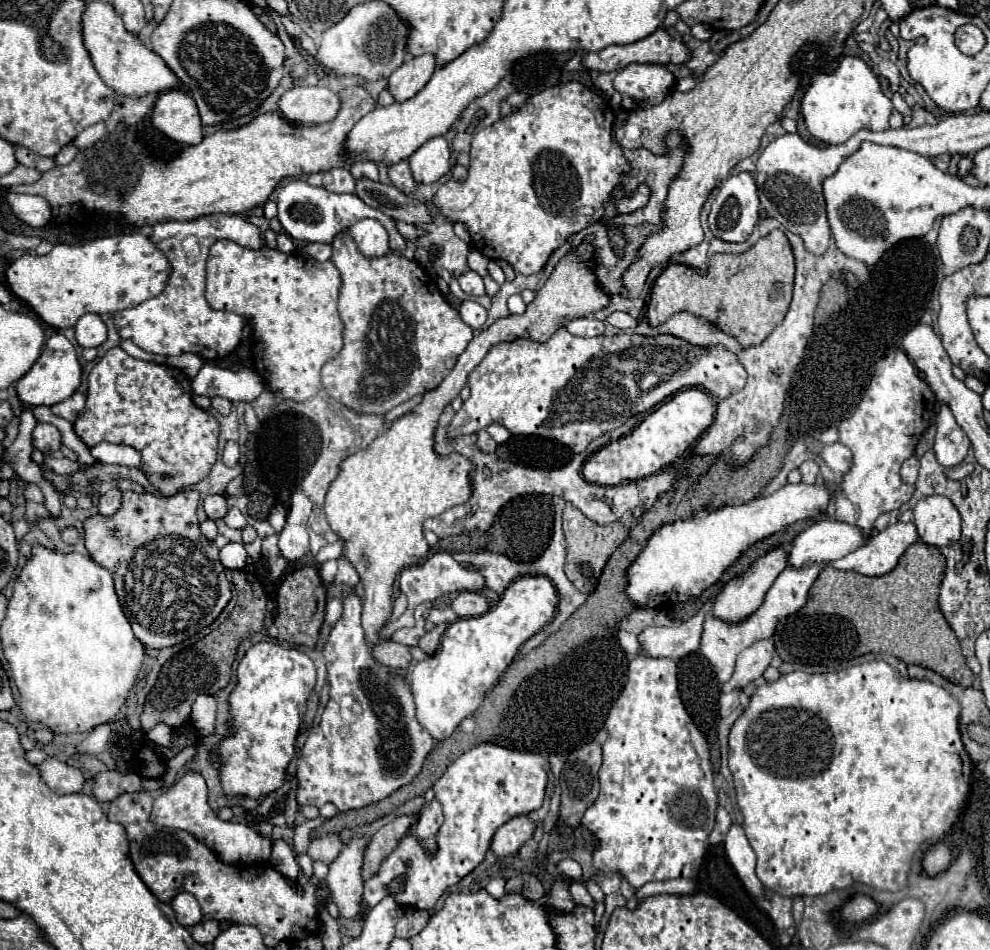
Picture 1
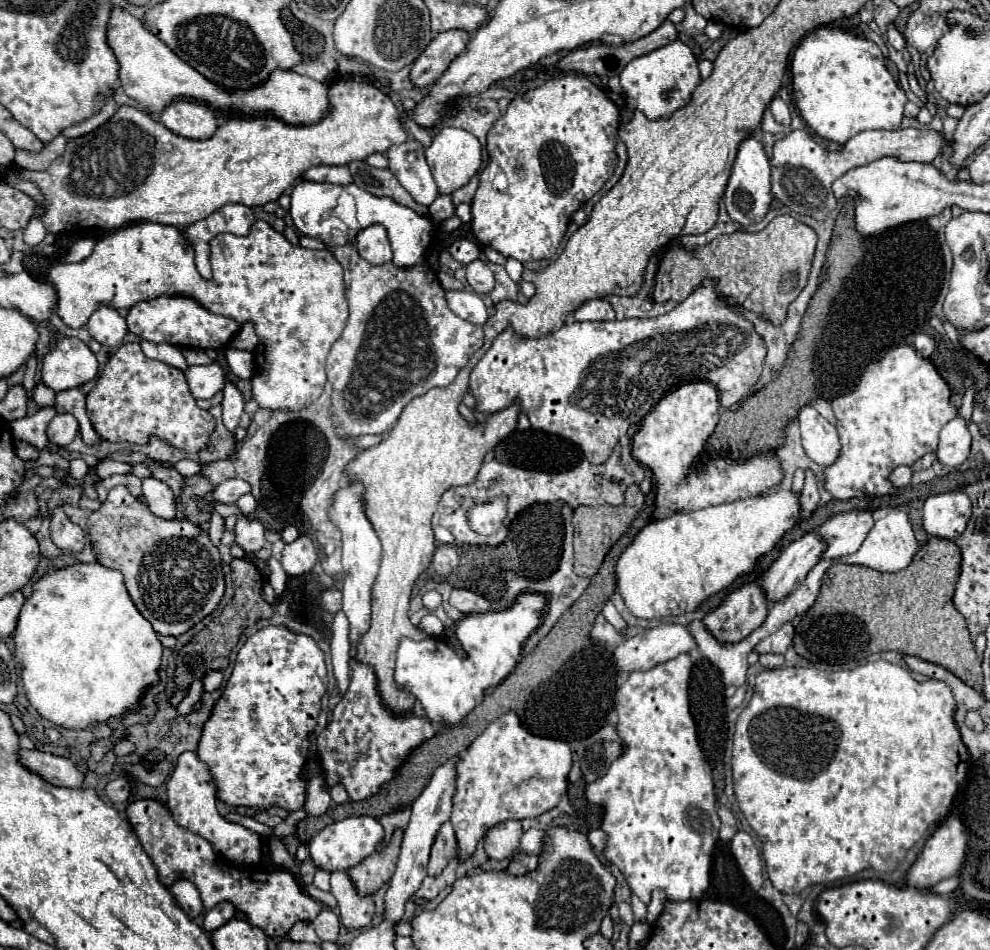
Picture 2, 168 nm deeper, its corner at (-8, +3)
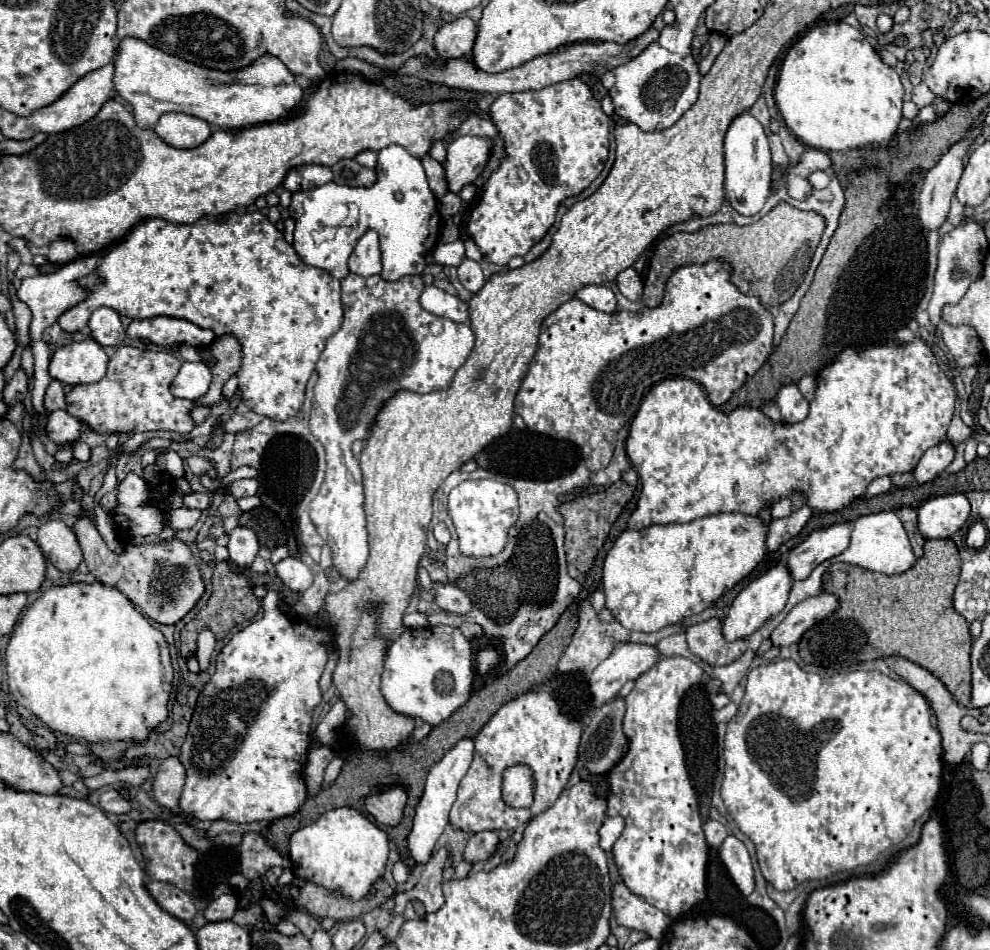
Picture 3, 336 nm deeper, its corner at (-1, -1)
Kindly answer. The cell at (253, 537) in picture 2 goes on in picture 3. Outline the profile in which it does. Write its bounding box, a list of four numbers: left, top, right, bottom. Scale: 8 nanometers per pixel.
[228,527,260,569]

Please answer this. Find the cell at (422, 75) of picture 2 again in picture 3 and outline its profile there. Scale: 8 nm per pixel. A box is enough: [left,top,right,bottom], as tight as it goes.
[434,17,476,59]

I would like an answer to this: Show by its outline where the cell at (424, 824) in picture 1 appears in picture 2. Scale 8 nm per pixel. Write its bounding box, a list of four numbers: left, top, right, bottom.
[427,821,457,877]

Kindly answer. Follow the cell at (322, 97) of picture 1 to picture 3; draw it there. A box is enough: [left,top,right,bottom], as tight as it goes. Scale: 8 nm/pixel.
[114,37,302,129]

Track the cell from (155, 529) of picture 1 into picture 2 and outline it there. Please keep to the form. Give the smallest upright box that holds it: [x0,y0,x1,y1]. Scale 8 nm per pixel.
[87,485,225,635]

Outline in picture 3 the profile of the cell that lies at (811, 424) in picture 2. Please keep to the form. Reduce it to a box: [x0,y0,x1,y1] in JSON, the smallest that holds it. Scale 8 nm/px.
[776,383,808,423]

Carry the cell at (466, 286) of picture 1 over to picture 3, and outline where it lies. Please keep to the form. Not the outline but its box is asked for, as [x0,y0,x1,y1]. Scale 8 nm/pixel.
[458,259,486,293]

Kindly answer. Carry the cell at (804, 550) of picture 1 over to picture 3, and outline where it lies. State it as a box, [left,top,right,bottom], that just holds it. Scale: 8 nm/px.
[722,565,792,641]

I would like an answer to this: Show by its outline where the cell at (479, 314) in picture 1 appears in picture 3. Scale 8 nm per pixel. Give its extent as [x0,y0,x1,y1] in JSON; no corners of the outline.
[420,285,468,323]

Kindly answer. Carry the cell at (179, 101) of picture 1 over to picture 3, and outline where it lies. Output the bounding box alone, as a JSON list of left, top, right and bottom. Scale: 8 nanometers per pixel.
[154,113,212,149]

